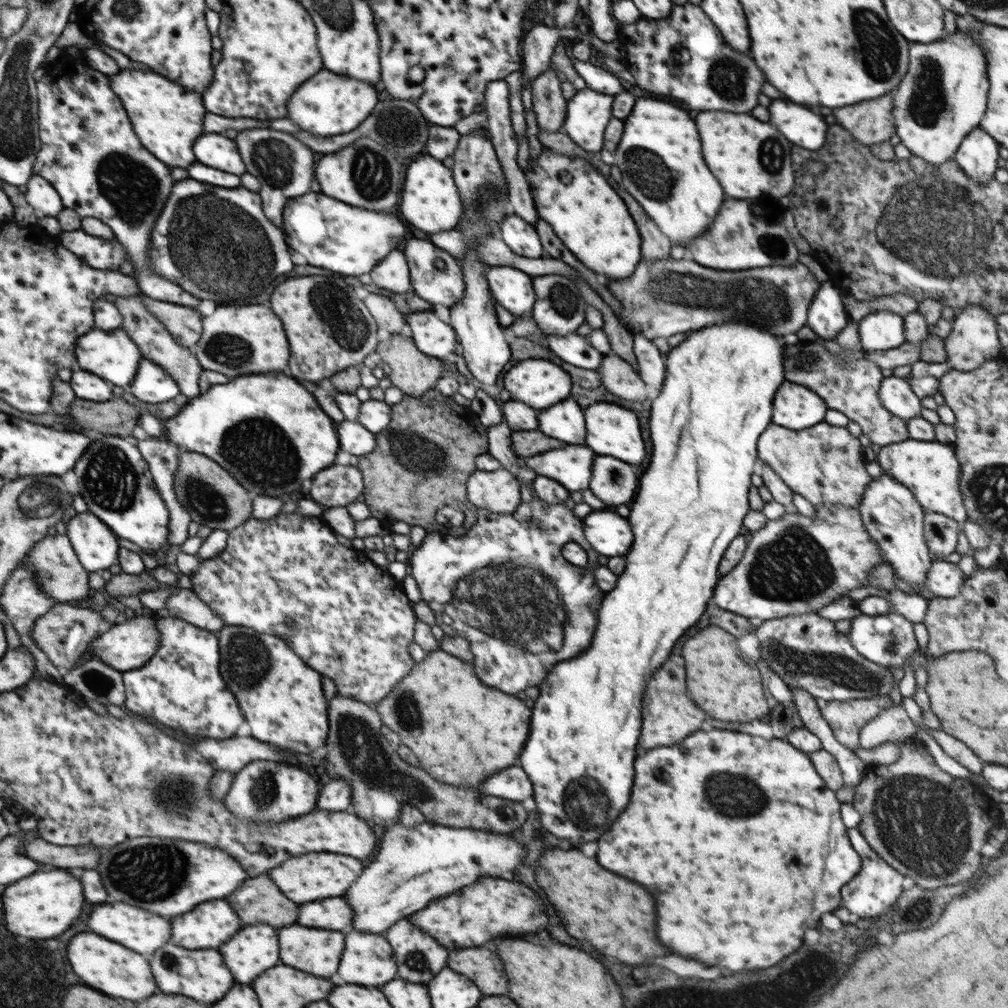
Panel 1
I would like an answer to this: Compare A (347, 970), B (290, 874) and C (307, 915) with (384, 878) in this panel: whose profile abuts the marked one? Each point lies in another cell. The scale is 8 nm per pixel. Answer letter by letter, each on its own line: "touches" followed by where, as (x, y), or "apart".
A: touches (366, 931)
B: touches (354, 881)
C: touches (352, 908)

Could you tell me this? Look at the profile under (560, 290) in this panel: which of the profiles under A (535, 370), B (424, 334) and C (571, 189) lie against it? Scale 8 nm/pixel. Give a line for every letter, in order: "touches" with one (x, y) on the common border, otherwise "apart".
A: apart
B: apart
C: apart

